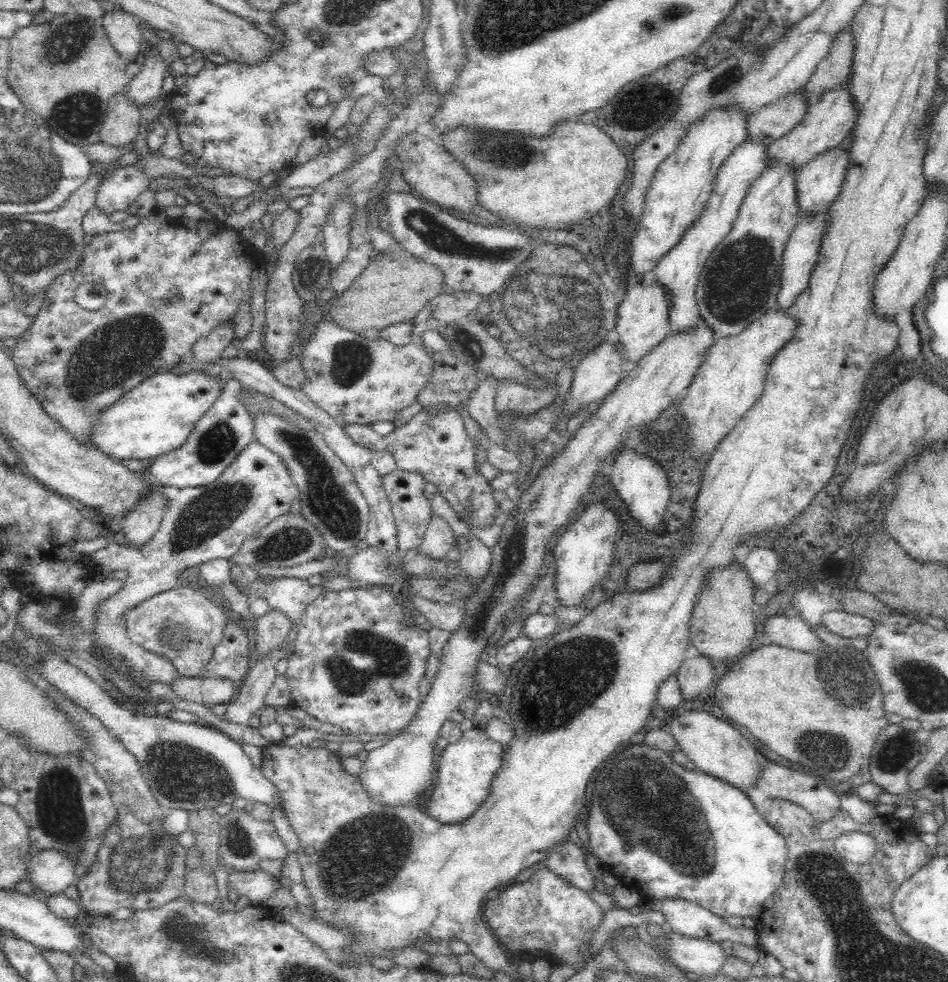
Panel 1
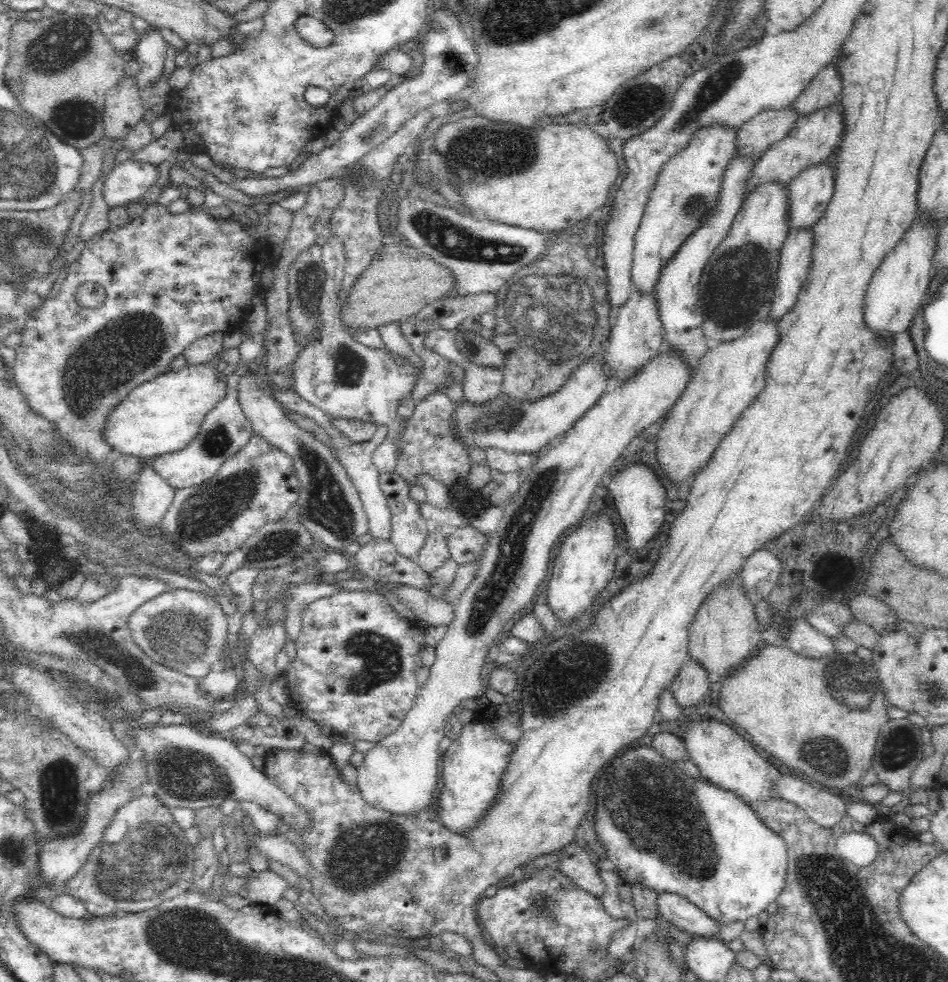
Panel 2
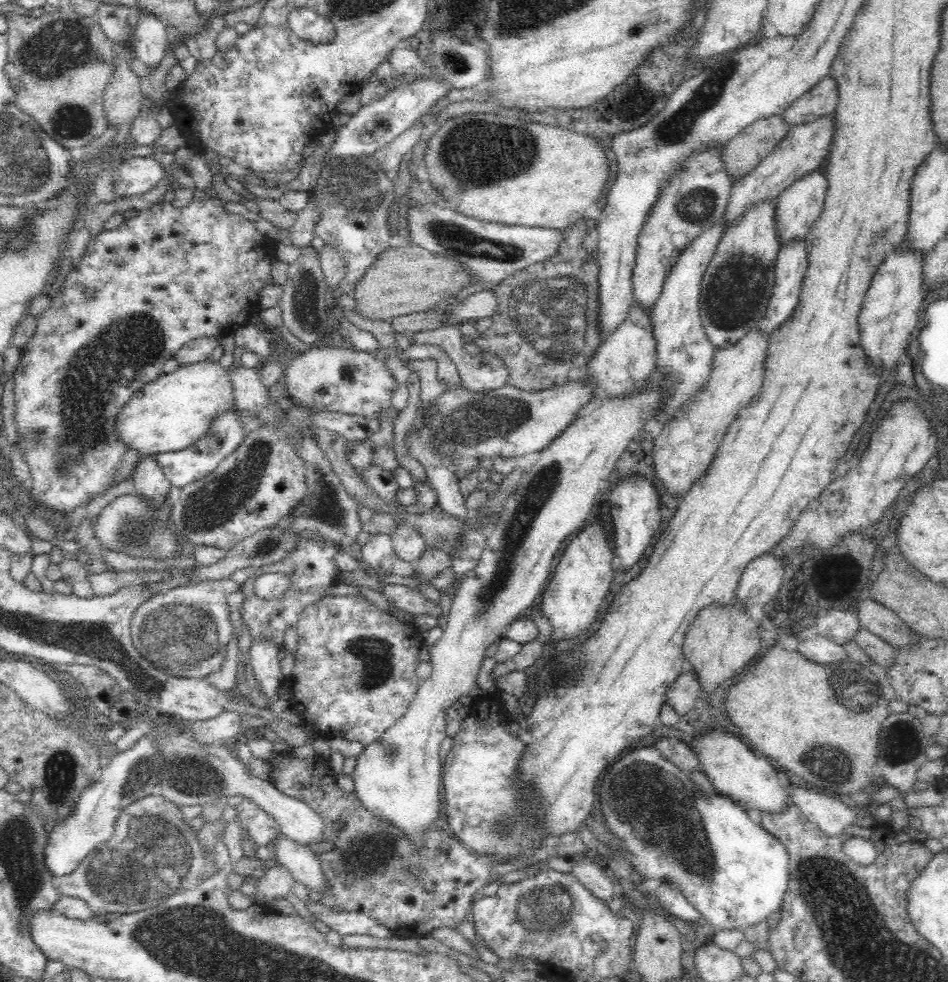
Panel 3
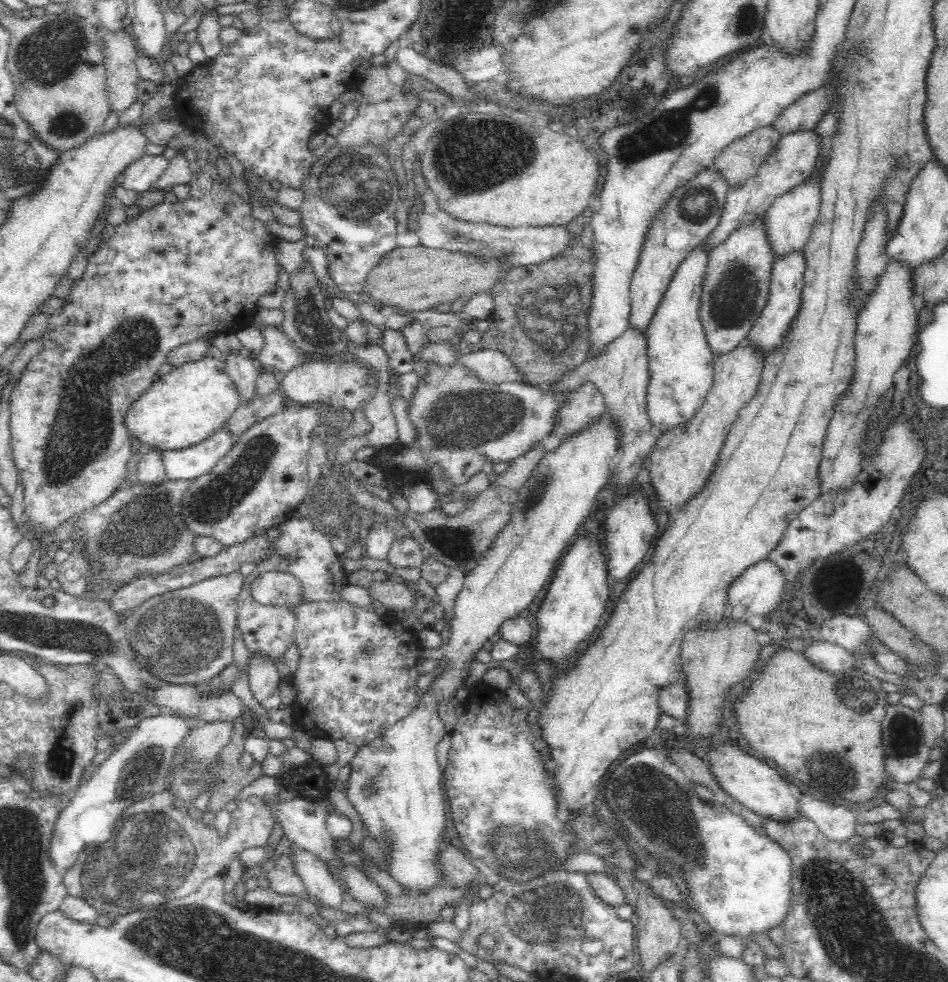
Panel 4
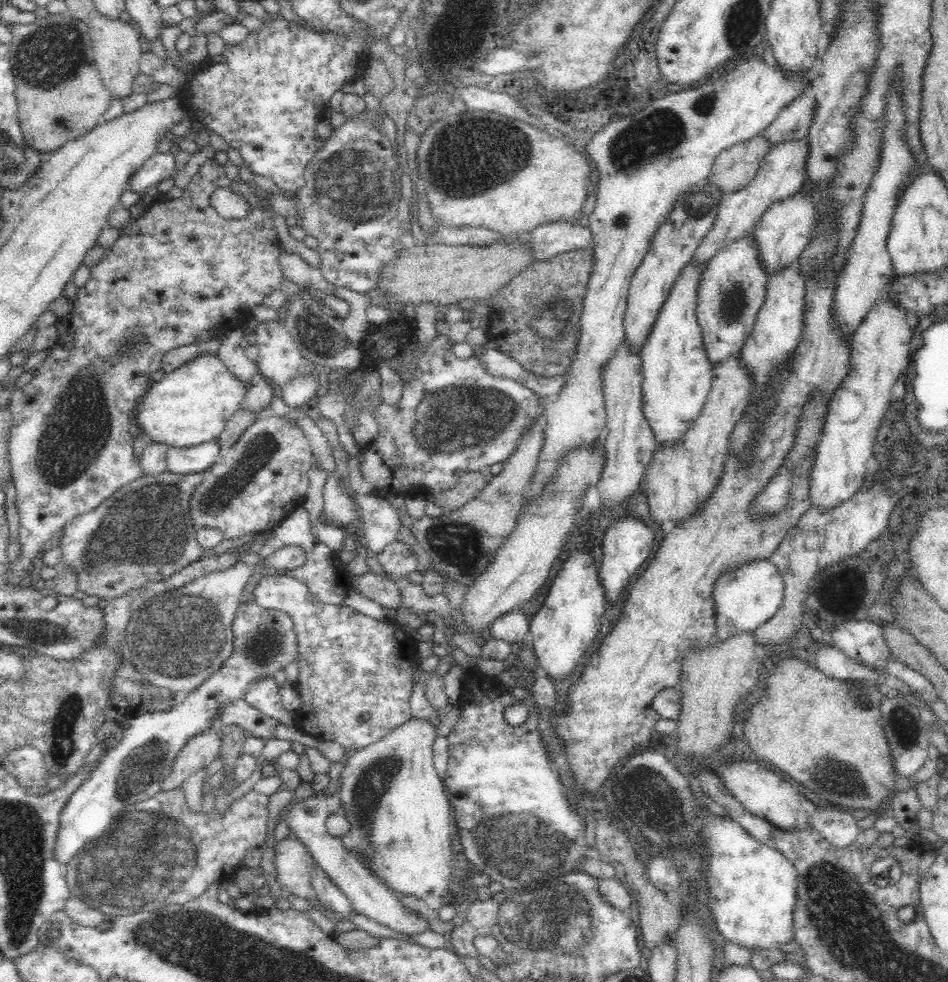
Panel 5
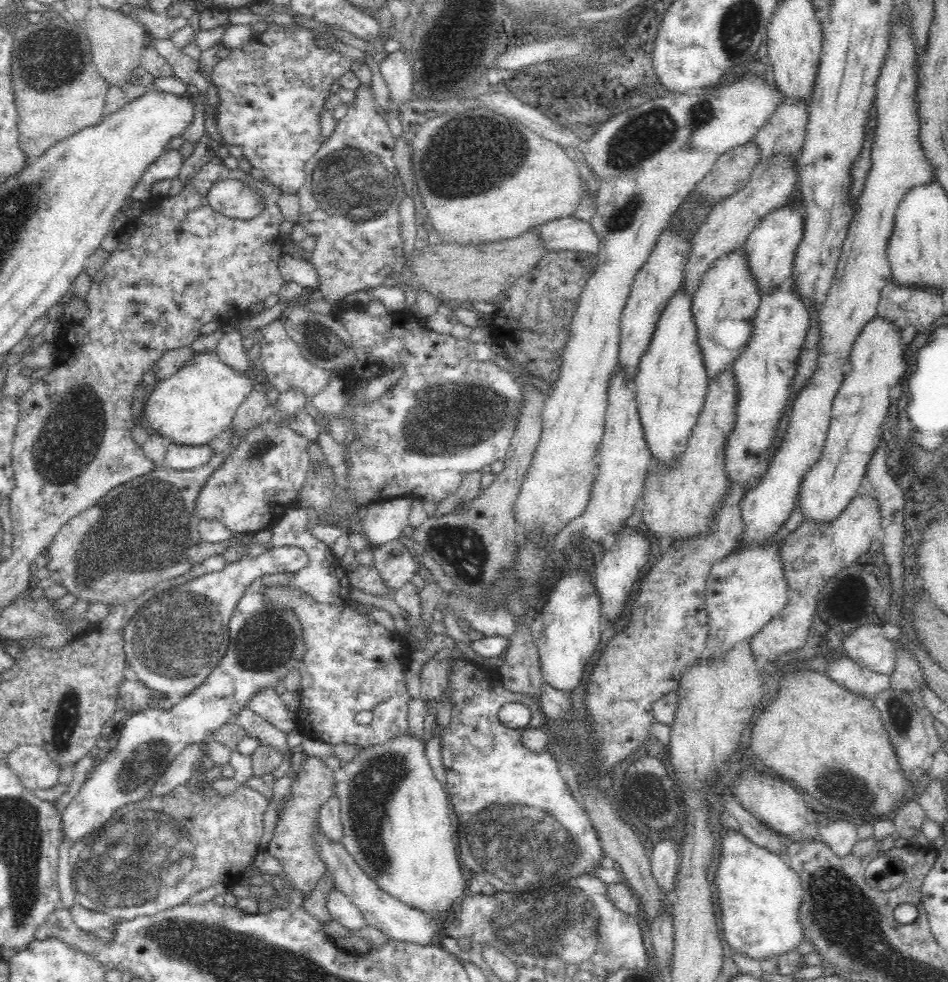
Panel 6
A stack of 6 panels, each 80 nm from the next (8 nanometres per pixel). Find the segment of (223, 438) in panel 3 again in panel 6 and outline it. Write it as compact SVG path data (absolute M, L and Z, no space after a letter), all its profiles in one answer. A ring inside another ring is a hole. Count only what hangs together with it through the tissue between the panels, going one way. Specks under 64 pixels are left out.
M172 441L164 454L164 464L176 470L188 470L206 464L212 455L208 445L190 446Z

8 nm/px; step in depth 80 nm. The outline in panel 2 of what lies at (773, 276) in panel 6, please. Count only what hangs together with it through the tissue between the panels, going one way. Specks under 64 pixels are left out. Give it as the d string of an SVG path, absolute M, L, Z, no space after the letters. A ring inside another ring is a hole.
M829 158L822 164L810 166L793 178L786 188L786 199L788 199L788 232L796 229L810 229L818 222L818 218L824 214L828 202L834 192L835 164Z

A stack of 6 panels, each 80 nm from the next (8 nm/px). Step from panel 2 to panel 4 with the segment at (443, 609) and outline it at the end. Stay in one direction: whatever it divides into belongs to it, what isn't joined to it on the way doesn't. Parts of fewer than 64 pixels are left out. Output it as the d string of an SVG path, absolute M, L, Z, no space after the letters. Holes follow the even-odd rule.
M371 580L364 589L370 598L389 608L390 614L397 611L413 610L416 600L402 581Z

